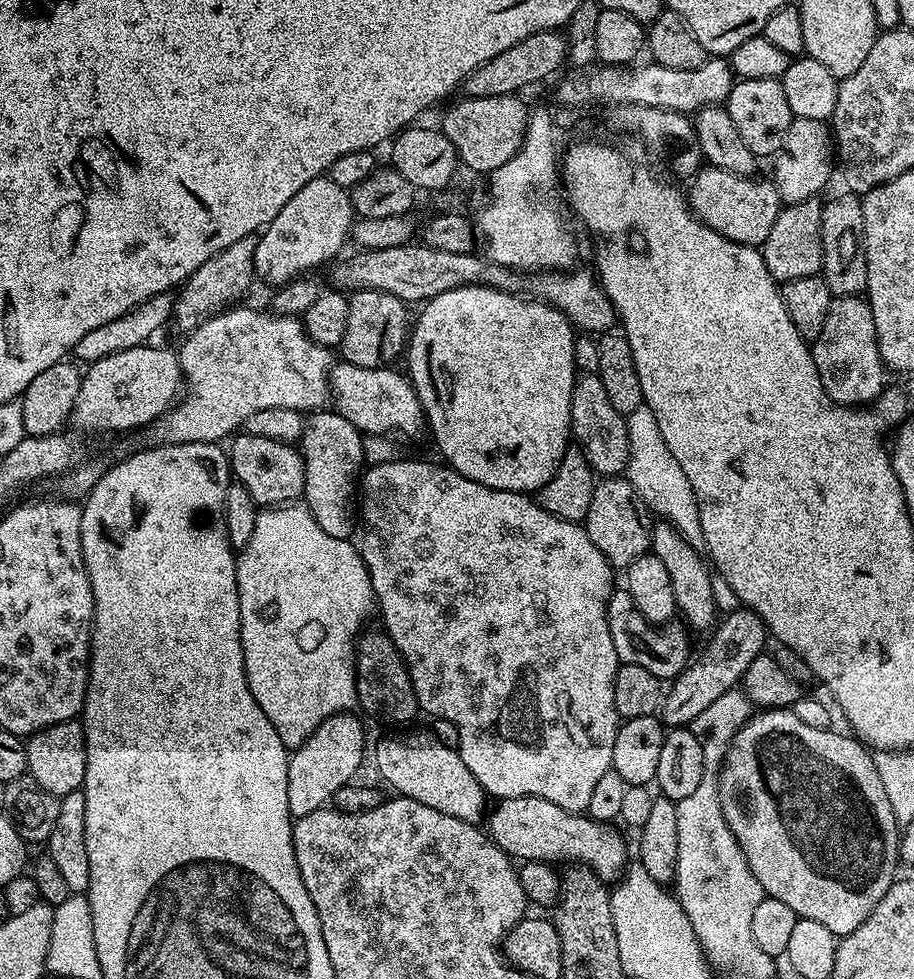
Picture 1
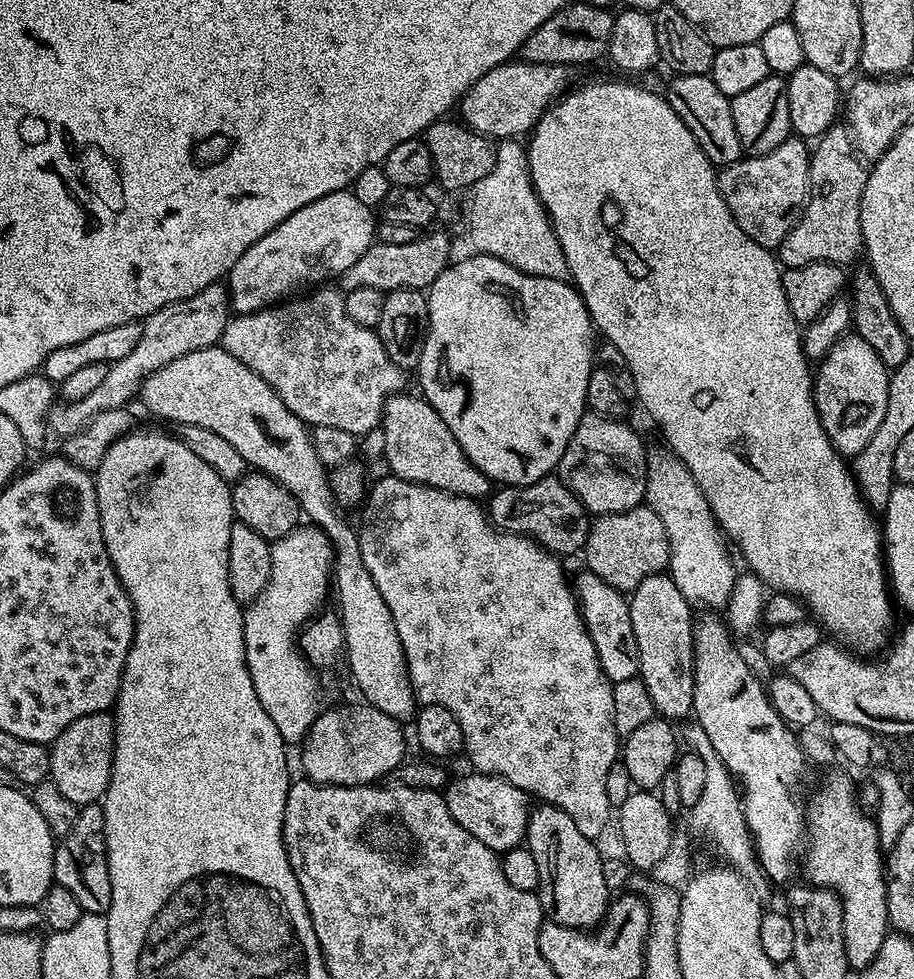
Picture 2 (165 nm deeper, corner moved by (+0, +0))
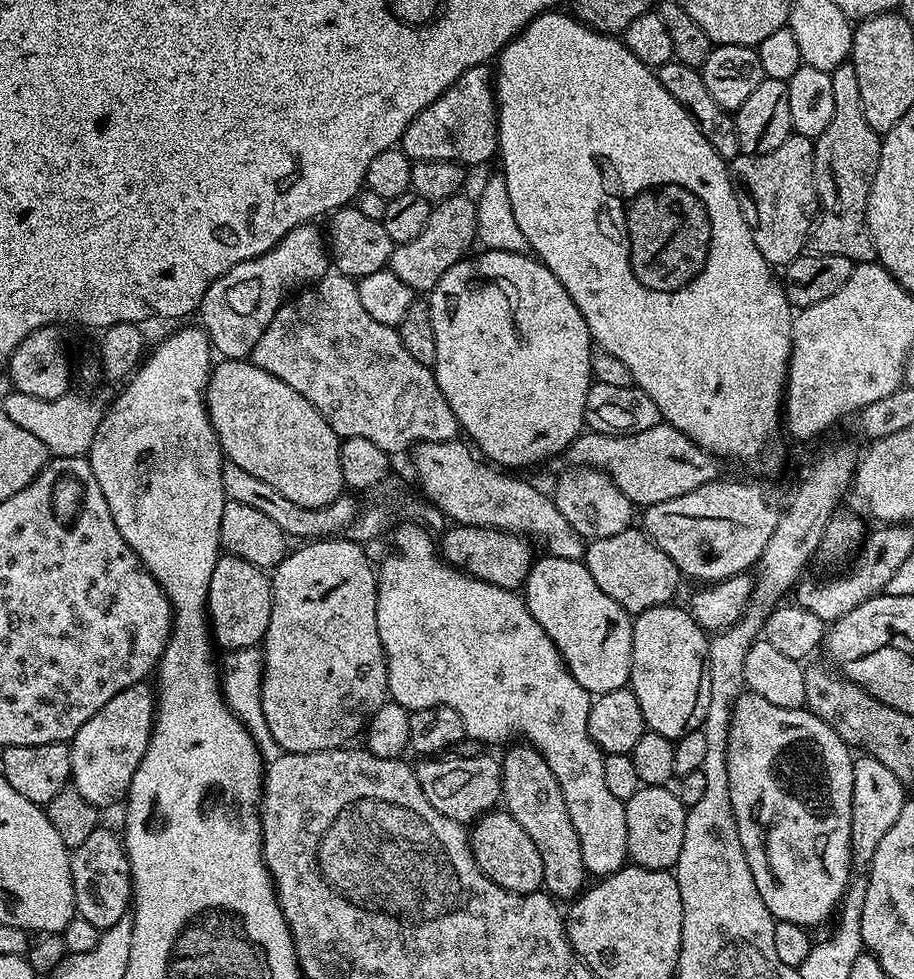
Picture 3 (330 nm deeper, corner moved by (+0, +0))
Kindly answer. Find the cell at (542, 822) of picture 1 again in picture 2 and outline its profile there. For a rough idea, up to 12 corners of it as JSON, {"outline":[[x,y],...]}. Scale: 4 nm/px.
{"outline":[[473,771],[443,793],[454,822],[497,854],[528,834],[529,793]]}

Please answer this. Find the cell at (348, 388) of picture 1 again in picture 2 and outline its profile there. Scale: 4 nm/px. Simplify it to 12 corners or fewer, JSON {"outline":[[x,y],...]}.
{"outline":[[384,403],[387,471],[455,496],[489,480],[431,404]]}

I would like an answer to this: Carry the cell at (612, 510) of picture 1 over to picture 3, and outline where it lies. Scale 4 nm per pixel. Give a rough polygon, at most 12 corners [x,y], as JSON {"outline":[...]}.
{"outline":[[636,526],[583,562],[630,614],[669,603],[678,566]]}

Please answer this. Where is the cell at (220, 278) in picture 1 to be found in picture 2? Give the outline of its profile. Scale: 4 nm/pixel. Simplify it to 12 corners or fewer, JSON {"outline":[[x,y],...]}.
{"outline":[[220,282],[158,310],[142,338],[86,398],[57,403],[49,429],[81,432],[125,407],[144,377],[219,345],[229,319]]}

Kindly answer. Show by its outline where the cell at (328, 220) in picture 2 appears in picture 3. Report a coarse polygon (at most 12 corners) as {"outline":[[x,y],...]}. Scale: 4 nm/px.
{"outline":[[316,226],[207,288],[199,323],[247,359],[281,305],[328,274]]}

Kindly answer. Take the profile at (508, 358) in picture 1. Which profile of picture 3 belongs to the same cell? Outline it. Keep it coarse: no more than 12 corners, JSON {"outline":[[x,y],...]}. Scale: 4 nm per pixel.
{"outline":[[459,260],[434,371],[501,469],[567,453],[594,341],[548,268]]}

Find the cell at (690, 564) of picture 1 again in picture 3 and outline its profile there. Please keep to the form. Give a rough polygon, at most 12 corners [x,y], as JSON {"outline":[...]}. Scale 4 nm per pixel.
{"outline":[[747,690],[726,778],[776,920],[833,919],[854,872],[853,753]]}

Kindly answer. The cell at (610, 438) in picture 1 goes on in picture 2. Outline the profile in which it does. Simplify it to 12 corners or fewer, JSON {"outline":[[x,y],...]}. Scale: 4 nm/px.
{"outline":[[591,410],[559,479],[593,517],[645,503],[646,447]]}

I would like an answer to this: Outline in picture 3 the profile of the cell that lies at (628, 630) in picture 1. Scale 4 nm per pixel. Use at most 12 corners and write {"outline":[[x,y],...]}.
{"outline":[[541,555],[522,595],[593,697],[625,687],[632,621],[583,560]]}

